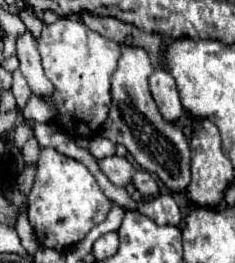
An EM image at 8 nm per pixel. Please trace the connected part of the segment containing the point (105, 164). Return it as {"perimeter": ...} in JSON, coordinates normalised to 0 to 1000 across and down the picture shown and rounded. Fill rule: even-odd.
{"perimeter":[[[506,593],[438,601],[421,608],[421,631],[447,654],[447,669],[472,684],[472,700],[515,707],[515,715],[532,715],[557,692],[566,662],[583,654],[583,639],[540,601],[506,601]]]}

